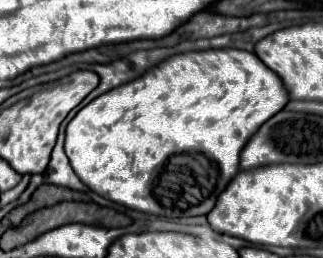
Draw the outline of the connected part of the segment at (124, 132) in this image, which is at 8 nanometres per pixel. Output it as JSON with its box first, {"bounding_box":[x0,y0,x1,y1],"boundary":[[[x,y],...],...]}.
{"bounding_box":[65,49,289,217],"boundary":[[[205,49],[205,51],[191,51],[191,53],[181,53],[181,55],[173,55],[165,61],[161,61],[159,65],[155,65],[153,69],[149,69],[145,75],[115,87],[113,91],[107,91],[105,95],[99,95],[97,99],[93,99],[91,103],[87,103],[69,123],[65,129],[65,153],[71,161],[71,167],[77,171],[77,177],[91,187],[97,195],[115,201],[119,205],[125,205],[129,209],[137,209],[143,213],[153,213],[153,215],[161,215],[161,217],[193,217],[193,215],[207,215],[219,193],[227,187],[227,183],[237,175],[239,171],[239,153],[245,147],[245,143],[249,141],[249,137],[267,121],[271,119],[275,113],[279,113],[285,105],[289,103],[289,95],[285,91],[285,87],[281,87],[281,79],[277,79],[277,75],[273,75],[273,71],[269,71],[269,67],[265,67],[265,63],[261,63],[261,59],[257,59],[253,53],[243,51],[243,49]]]}

